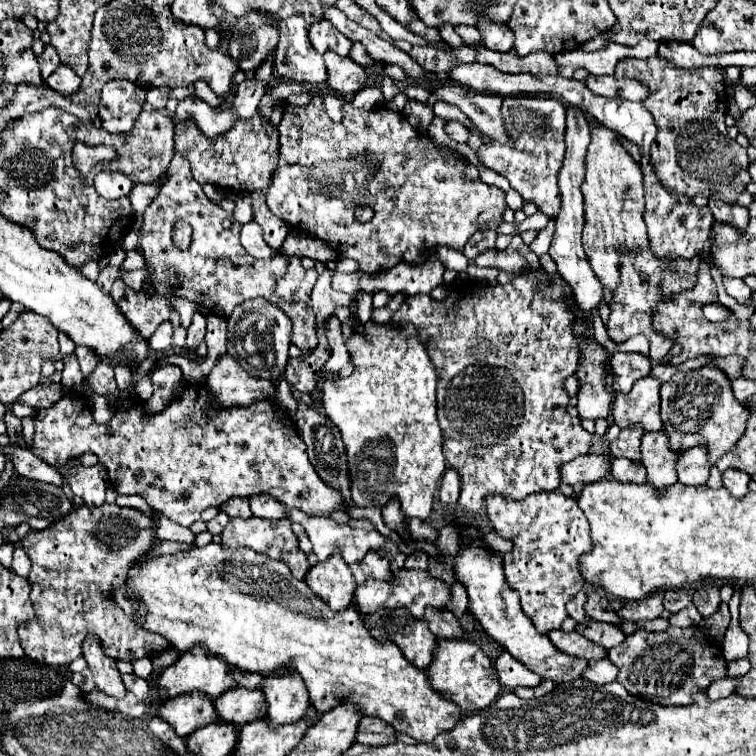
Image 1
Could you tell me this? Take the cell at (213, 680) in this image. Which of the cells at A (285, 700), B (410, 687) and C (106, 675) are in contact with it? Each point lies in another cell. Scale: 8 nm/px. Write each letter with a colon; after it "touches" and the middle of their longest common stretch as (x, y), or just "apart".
A: apart
B: touches (211, 653)
C: apart

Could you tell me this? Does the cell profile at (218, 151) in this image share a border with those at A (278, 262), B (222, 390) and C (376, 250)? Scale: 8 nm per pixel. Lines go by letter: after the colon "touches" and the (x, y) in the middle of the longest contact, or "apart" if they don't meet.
A: touches (189, 167)
B: apart
C: touches (277, 160)

